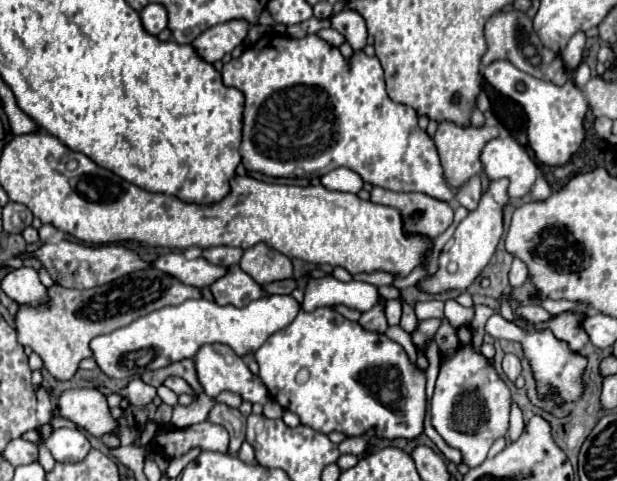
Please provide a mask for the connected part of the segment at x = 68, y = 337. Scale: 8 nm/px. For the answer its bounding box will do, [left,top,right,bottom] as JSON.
[16,271,202,379]

